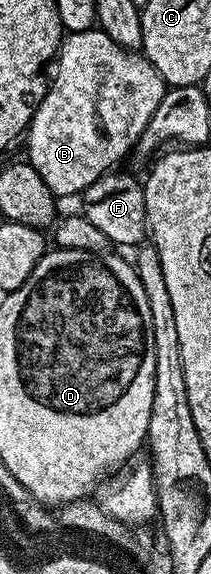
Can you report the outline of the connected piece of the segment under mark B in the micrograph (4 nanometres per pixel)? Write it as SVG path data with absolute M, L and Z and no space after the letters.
M96 27L88 28L82 32L70 32L62 39L60 49L55 57L55 65L53 76L48 81L45 89L45 97L39 102L39 106L35 110L35 114L31 118L29 127L24 133L23 141L25 140L25 152L27 162L39 174L39 178L43 178L43 182L47 182L47 186L53 192L54 197L62 198L61 196L80 197L87 186L91 186L91 182L95 182L99 177L106 175L110 170L116 169L117 164L130 151L136 149L137 140L143 134L143 130L147 130L147 126L151 122L151 118L155 114L155 110L159 110L159 102L163 102L167 85L165 80L159 74L159 70L155 70L155 66L151 66L151 62L144 54L137 50L130 50L119 46L115 42L111 42L111 38L107 38L107 34L98 30Z

